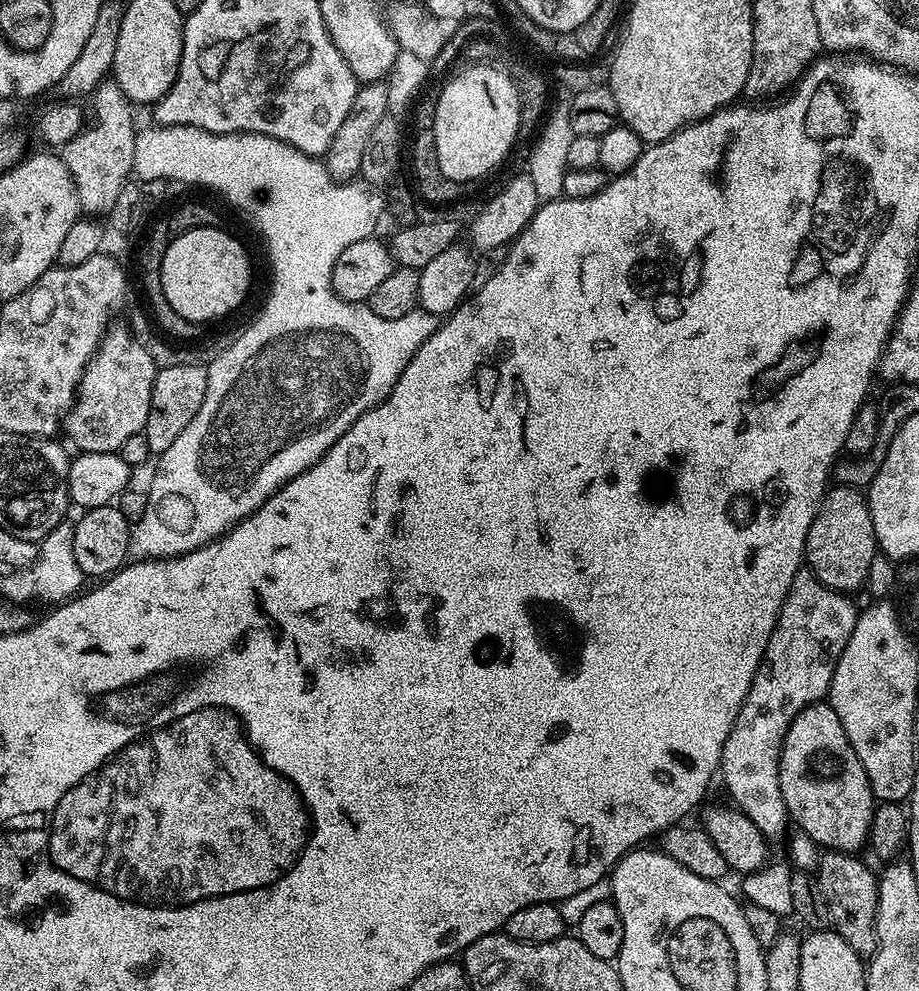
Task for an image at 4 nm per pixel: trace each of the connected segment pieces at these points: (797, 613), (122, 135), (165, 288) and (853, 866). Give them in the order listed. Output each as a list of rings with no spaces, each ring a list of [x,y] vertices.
[[[801,570],[798,573],[778,614],[770,642],[754,674],[754,682],[742,702],[742,710],[738,710],[734,730],[730,730],[730,738],[726,738],[726,746],[722,750],[718,772],[721,777],[724,775],[724,784],[732,799],[729,801],[742,814],[746,814],[746,818],[750,818],[750,822],[754,822],[754,826],[758,826],[758,830],[762,830],[764,837],[773,845],[783,845],[790,832],[790,817],[780,789],[780,751],[784,745],[784,735],[799,712],[806,710],[806,706],[821,703],[827,697],[838,658],[842,658],[842,650],[846,650],[846,642],[850,642],[850,634],[854,634],[856,625],[858,608],[848,600],[851,599],[845,593],[830,590],[818,582],[812,571]]]
[[[115,79],[103,80],[90,93],[91,100],[90,123],[73,140],[62,145],[58,155],[70,170],[81,211],[90,216],[104,216],[113,208],[125,181],[133,175],[138,124],[132,121],[133,105],[126,94],[122,94]]]
[[[217,226],[213,228],[192,229],[188,233],[181,236],[173,236],[169,239],[168,249],[162,258],[162,266],[160,267],[160,277],[162,278],[162,294],[166,294],[166,302],[170,302],[170,306],[174,306],[174,310],[178,310],[178,314],[182,314],[182,318],[186,318],[190,322],[204,326],[207,320],[220,320],[223,316],[228,316],[244,299],[248,296],[248,287],[252,284],[252,260],[248,257],[248,252],[244,249],[244,244],[240,240],[235,240],[228,232],[223,232],[223,227]]]
[[[825,851],[816,867],[815,878],[830,906],[832,928],[862,958],[876,953],[876,911],[878,910],[878,876],[851,852]]]

